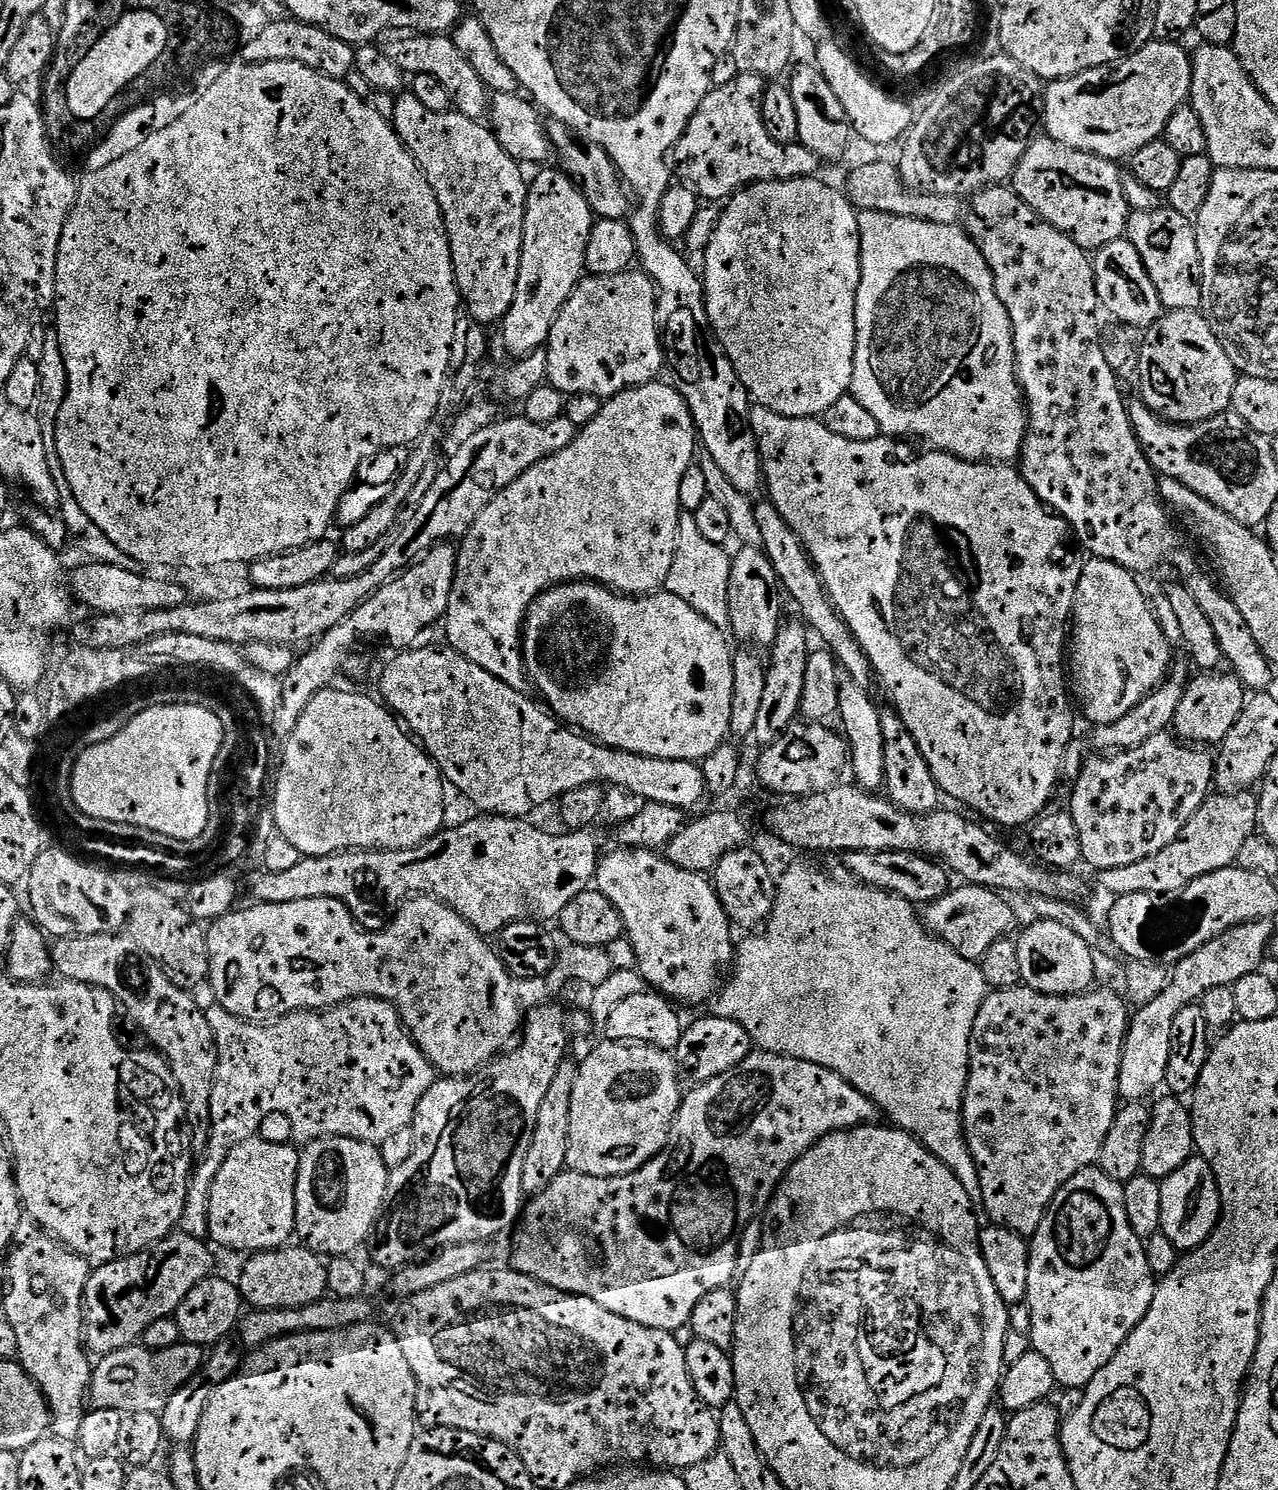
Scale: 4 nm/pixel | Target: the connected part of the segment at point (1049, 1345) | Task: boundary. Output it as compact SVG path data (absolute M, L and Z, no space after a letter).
M1099 1166L1083 1168L1074 1178L1070 1178L1064 1184L1059 1194L1052 1200L1052 1206L1048 1213L1044 1215L1044 1220L1038 1226L1038 1230L1031 1233L1028 1254L1028 1295L1026 1303L1030 1308L1030 1318L1032 1319L1031 1347L1038 1354L1042 1354L1042 1358L1046 1358L1046 1362L1050 1362L1050 1370L1054 1370L1055 1380L1059 1387L1082 1390L1088 1386L1100 1370L1111 1362L1114 1354L1118 1354L1118 1350L1126 1342L1126 1338L1130 1338L1130 1334L1138 1326L1138 1322L1142 1322L1142 1318L1146 1318L1146 1314L1154 1302L1157 1283L1157 1277L1153 1275L1147 1258L1145 1241L1138 1234L1134 1234L1134 1226L1130 1226L1130 1218L1126 1214L1123 1183L1108 1177Z

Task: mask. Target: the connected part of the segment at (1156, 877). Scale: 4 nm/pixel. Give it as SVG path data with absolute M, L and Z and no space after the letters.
M1248 790L1235 794L1209 795L1203 806L1192 815L1182 834L1174 843L1166 846L1166 850L1137 864L1103 869L1099 873L1101 886L1112 898L1126 894L1165 896L1190 886L1190 882L1206 874L1233 867L1238 858L1238 850L1242 850L1246 838L1257 831L1256 801L1257 797Z

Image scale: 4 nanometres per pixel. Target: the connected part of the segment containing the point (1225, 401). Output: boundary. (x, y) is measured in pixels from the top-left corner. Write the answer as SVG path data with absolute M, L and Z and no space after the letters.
M1197 309L1165 311L1143 333L1140 395L1150 411L1171 424L1200 424L1227 413L1240 377L1211 321L1201 314Z

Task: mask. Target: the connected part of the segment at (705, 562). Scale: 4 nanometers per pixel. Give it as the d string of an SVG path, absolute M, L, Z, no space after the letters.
M692 514L681 515L676 558L666 585L667 591L682 598L682 602L698 610L698 614L705 616L710 623L721 626L729 623L728 583L732 573L732 556L724 551L721 545L710 542L702 536Z

